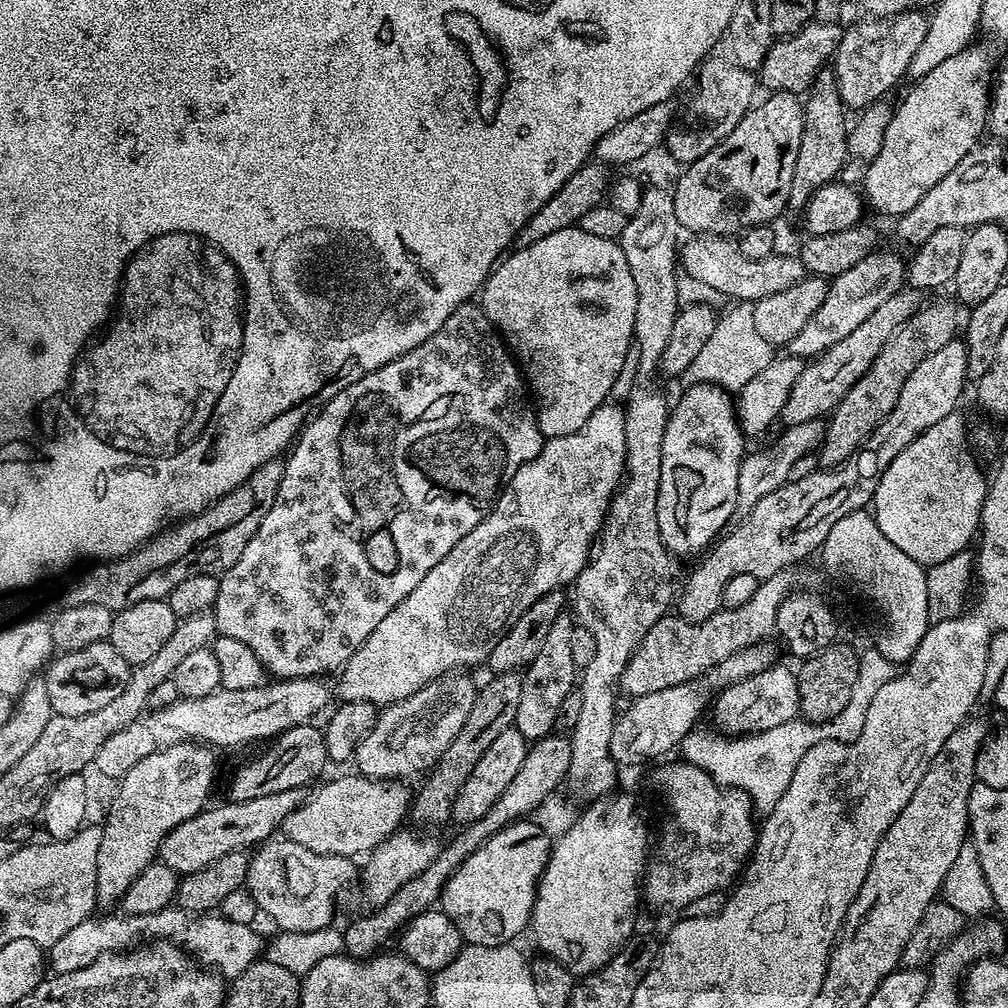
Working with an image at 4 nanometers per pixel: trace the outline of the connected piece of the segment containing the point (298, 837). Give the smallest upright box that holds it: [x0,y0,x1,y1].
[283,775,410,858]

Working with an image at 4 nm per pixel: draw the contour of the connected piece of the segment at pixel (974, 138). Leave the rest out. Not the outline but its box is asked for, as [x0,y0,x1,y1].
[862,42,996,218]

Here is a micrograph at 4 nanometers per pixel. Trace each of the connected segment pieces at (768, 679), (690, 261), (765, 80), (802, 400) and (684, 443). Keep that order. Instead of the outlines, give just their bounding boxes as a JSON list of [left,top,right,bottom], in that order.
[[715,666,800,737],[682,234,806,302],[758,20,844,93],[779,290,922,425],[656,383,746,557]]

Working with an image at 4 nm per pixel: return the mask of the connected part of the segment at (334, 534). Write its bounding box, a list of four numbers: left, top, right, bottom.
[214,303,545,678]

